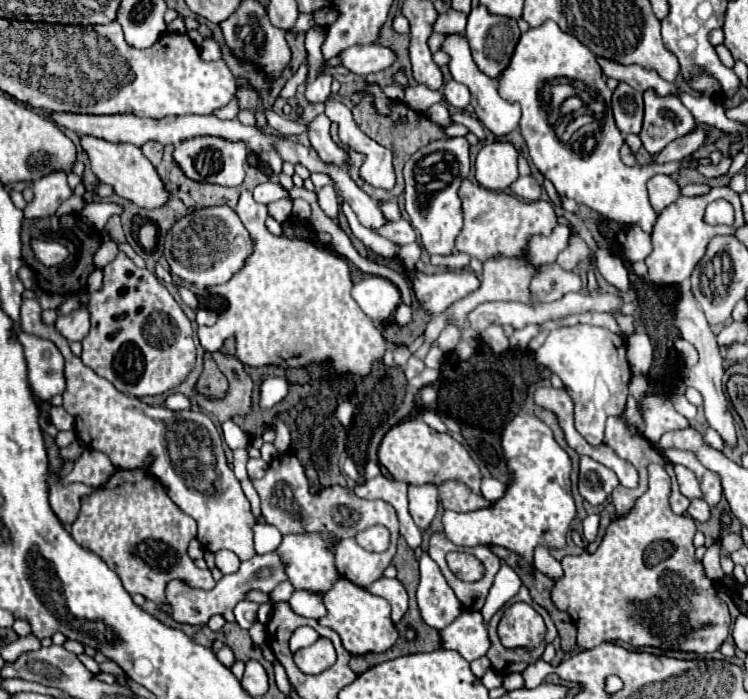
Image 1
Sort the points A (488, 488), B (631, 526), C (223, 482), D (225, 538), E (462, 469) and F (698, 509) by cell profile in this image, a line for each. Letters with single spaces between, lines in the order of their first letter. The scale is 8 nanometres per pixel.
A
B
C D
E
F

